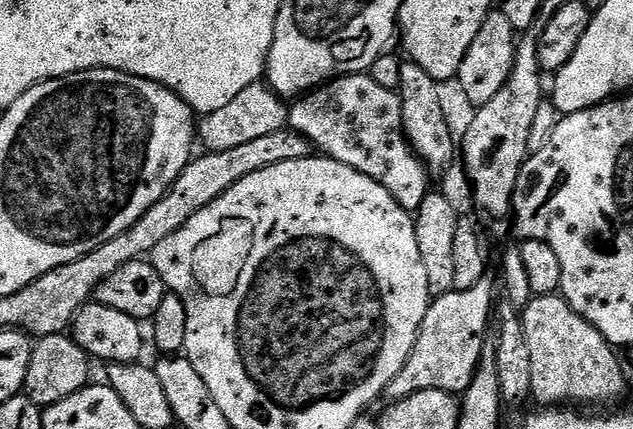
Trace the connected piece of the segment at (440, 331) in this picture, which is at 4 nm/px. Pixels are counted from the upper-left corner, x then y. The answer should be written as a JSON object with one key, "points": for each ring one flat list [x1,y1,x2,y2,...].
{"points":[[489,275,482,277,479,284,475,287,467,287,467,291,454,289,447,295,434,297,430,300,427,315,423,315,423,323,417,332,415,347,411,347,411,355,407,355,407,363,403,363,399,375,395,375,395,379,391,379,391,383,385,388,384,396,389,397,390,402,402,401,419,391,427,391,428,389,463,395,467,391,467,387,471,387,471,379,475,379,475,371,481,362,481,355,487,348,485,332,488,329,490,332,491,318,495,313,491,277]]}

